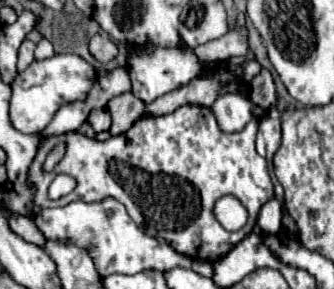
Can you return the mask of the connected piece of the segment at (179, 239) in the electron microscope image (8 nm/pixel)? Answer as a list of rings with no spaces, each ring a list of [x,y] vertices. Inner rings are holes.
[[[182,106],[176,112],[158,118],[142,116],[128,132],[110,136],[104,142],[80,132],[42,138],[38,154],[28,170],[28,186],[34,188],[34,206],[66,206],[76,200],[100,202],[112,196],[126,206],[130,218],[148,236],[158,242],[172,244],[176,252],[194,260],[214,262],[226,256],[252,232],[260,208],[274,198],[266,160],[258,156],[254,146],[259,121],[259,118],[252,118],[244,130],[226,134],[216,124],[210,108]],[[58,142],[66,142],[68,152],[56,168],[46,174],[42,172],[42,162]],[[58,174],[72,176],[76,180],[76,188],[60,200],[50,200],[48,186]],[[226,194],[242,200],[250,214],[240,232],[224,230],[212,214],[214,202]]]

